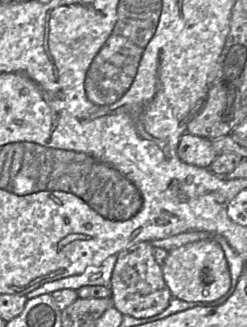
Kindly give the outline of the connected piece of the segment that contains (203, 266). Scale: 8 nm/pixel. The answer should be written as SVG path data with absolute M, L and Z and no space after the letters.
M199 240L168 253L162 265L163 278L173 298L186 302L212 302L223 297L231 285L231 275L222 247Z

